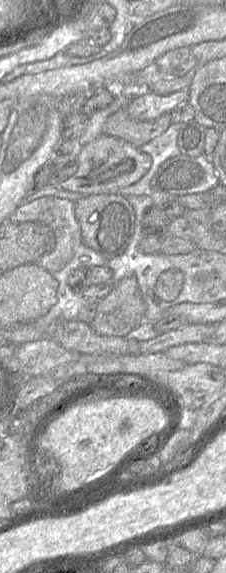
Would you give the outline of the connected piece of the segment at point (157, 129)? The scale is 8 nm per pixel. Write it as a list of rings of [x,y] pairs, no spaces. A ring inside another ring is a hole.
[[[122,108],[107,118],[103,134],[117,137],[139,148],[162,135],[171,123],[170,113],[164,113],[155,120],[137,121],[128,115],[126,108]]]

